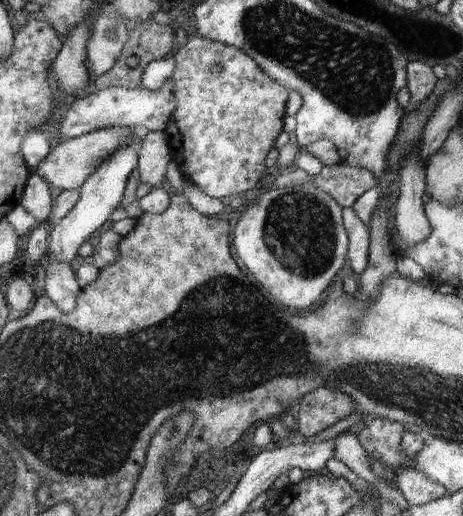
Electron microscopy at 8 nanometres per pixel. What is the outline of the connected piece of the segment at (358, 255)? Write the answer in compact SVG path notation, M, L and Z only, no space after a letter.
M352 207L342 209L343 224L349 235L347 251L349 271L359 276L367 264L370 243L369 226L360 221Z

